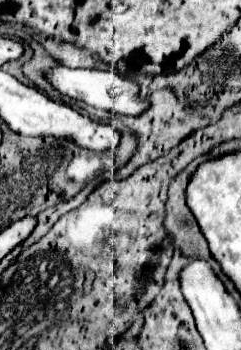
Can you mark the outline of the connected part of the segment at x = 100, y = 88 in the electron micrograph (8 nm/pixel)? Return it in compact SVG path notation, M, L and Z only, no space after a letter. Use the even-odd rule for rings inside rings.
M57 66L47 72L47 78L61 94L81 100L93 108L103 108L117 116L139 116L149 108L149 100L139 96L139 84L117 72L105 72L105 70L97 70L97 68L95 70L77 70L77 68Z

